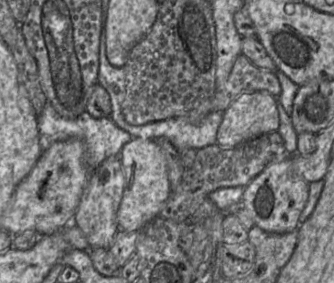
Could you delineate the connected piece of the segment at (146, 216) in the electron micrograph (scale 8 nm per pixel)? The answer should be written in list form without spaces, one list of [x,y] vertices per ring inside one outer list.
[[[132,137],[123,146],[119,158],[124,172],[124,190],[116,215],[117,225],[125,232],[139,232],[159,216],[171,195],[167,160],[156,141],[139,137]]]

